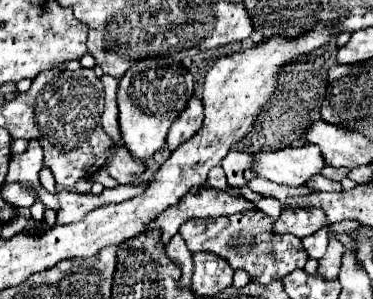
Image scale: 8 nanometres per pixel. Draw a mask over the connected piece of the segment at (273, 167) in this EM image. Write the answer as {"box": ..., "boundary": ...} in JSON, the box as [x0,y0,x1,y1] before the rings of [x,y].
{"box":[250,146,326,186],"boundary":[[[286,146],[270,152],[254,152],[252,158],[250,170],[256,172],[256,176],[286,186],[302,186],[310,176],[320,174],[326,166],[320,158],[318,146]]]}

